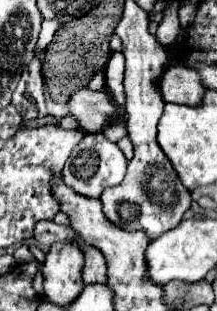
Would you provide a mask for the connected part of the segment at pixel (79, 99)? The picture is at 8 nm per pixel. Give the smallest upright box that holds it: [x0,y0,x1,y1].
[68,87,118,133]

